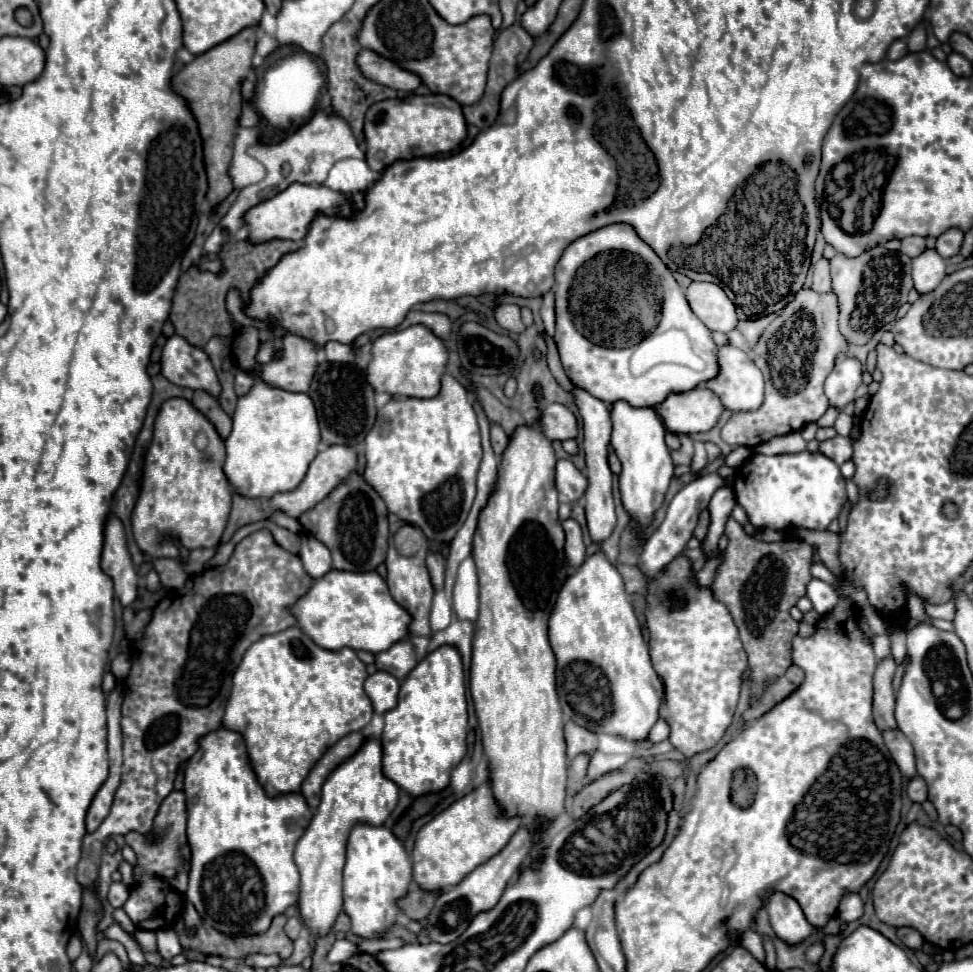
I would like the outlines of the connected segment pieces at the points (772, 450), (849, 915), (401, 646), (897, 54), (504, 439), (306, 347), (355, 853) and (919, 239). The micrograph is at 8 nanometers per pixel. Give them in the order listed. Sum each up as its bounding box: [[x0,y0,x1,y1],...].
[[753,432,807,454],[837,892,863,922],[375,640,417,680],[887,40,907,60],[491,424,509,456],[259,334,317,392],[343,824,411,938],[901,236,925,256]]

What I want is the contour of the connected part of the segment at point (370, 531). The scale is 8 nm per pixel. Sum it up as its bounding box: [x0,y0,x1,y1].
[299,472,387,572]

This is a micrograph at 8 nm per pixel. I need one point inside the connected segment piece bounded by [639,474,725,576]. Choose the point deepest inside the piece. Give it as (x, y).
(670, 539)

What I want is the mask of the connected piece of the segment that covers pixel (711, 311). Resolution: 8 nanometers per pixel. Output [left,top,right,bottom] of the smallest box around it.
[685,282,737,332]

